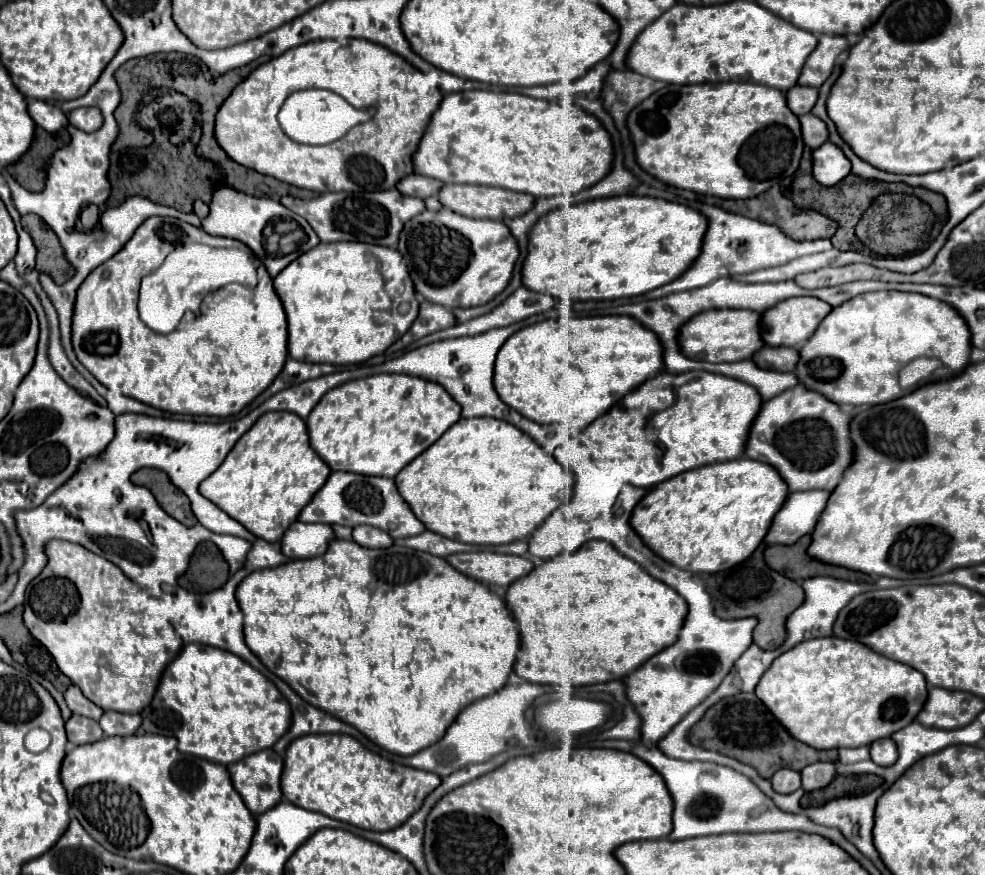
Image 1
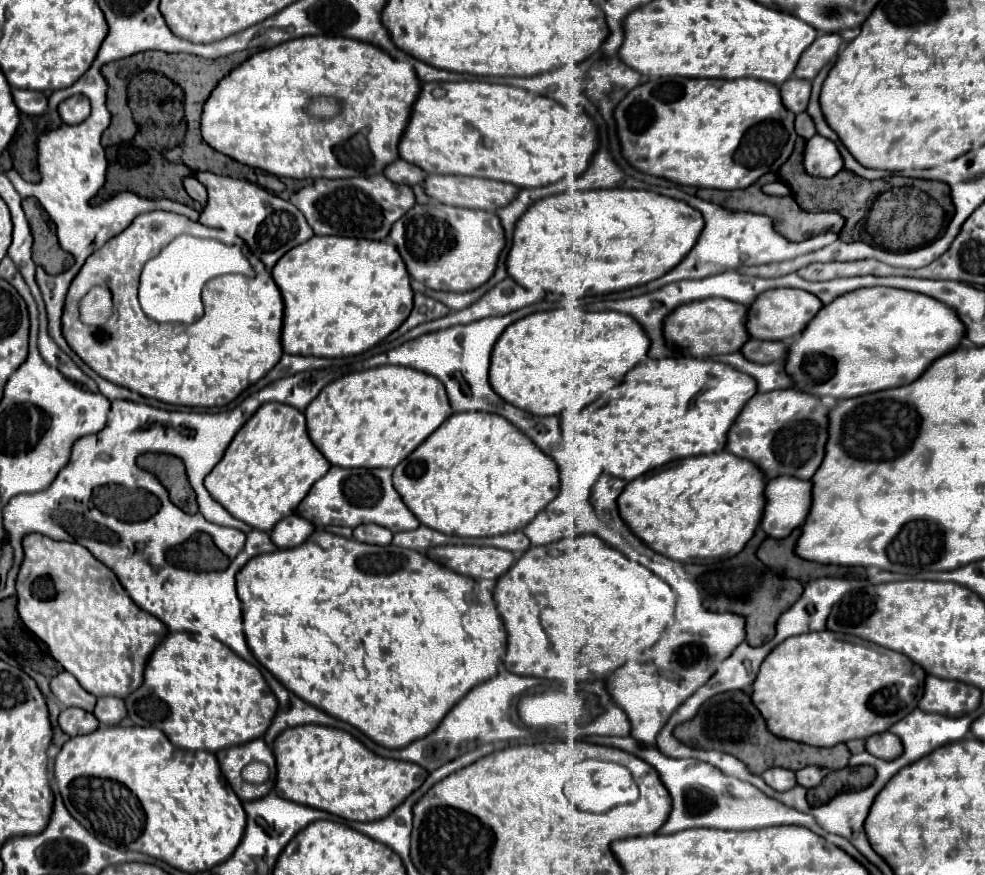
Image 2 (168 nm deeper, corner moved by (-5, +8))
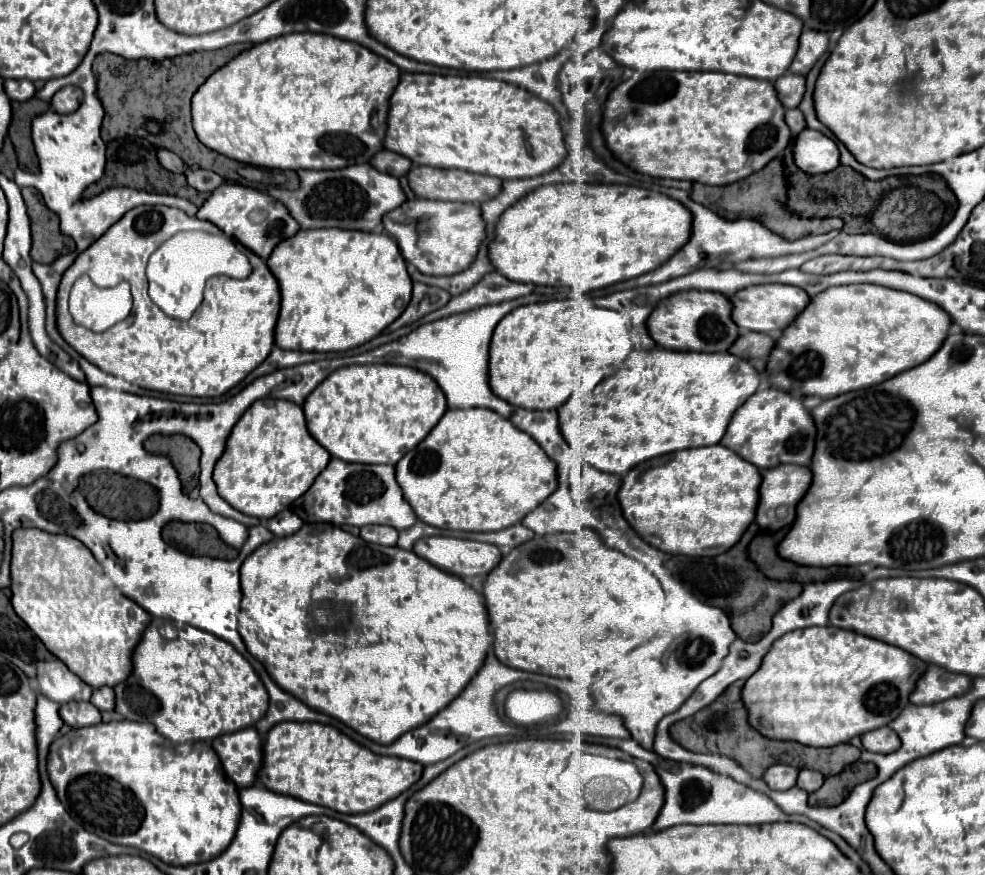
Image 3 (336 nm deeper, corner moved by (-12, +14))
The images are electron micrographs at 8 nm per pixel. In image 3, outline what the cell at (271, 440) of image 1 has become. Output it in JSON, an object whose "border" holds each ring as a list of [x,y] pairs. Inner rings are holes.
{"border":[[[262,398],[234,426],[226,450],[214,468],[218,494],[236,510],[256,518],[274,518],[282,506],[300,498],[328,466],[330,454],[308,432],[304,410],[290,400]]]}

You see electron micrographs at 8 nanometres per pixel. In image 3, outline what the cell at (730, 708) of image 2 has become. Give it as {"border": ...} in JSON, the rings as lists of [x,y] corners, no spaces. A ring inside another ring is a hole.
{"border":[[[734,682],[710,706],[706,706],[704,710],[696,712],[694,716],[690,716],[686,720],[676,722],[670,728],[672,738],[678,744],[684,744],[688,750],[694,750],[694,752],[718,752],[724,756],[732,756],[754,778],[762,778],[764,772],[768,770],[768,766],[772,766],[776,762],[788,762],[788,766],[792,764],[800,770],[810,768],[810,770],[822,772],[824,776],[834,776],[834,774],[842,772],[844,766],[860,760],[862,750],[858,750],[852,744],[838,744],[832,748],[810,748],[810,746],[804,746],[798,742],[770,740],[770,738],[758,734],[758,730],[752,730],[752,726],[748,722],[748,710],[742,702],[742,686],[744,686],[744,682]],[[694,732],[698,734],[698,738],[694,736]],[[696,742],[698,742],[698,746],[694,746]]]}

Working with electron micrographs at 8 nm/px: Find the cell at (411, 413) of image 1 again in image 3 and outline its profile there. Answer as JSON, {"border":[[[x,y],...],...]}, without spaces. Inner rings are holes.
{"border":[[[354,364],[354,366],[344,366],[340,370],[334,370],[304,402],[304,414],[306,414],[306,422],[308,422],[308,430],[310,434],[336,458],[344,460],[344,462],[358,462],[358,464],[396,464],[406,452],[414,450],[426,436],[428,432],[438,424],[438,420],[444,416],[444,412],[448,410],[448,402],[446,402],[446,396],[444,392],[440,390],[440,386],[436,384],[436,380],[422,372],[422,370],[416,370],[416,368],[410,368],[410,366],[396,366],[396,364],[366,364],[366,366],[360,366],[360,364]]]}

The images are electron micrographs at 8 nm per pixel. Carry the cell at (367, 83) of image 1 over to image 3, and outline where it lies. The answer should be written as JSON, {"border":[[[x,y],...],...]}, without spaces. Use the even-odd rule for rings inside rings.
{"border":[[[294,32],[288,36],[280,36],[280,38],[256,44],[250,50],[236,56],[226,66],[218,68],[198,88],[198,92],[192,98],[192,124],[194,124],[194,130],[200,138],[200,142],[204,142],[208,148],[212,148],[228,158],[234,158],[238,162],[268,168],[268,170],[338,170],[338,168],[346,168],[352,164],[366,164],[366,162],[370,162],[370,158],[374,154],[384,150],[390,98],[400,82],[400,76],[402,76],[402,70],[396,64],[388,62],[386,58],[380,58],[376,52],[368,50],[366,46],[360,46],[358,42],[340,40],[336,36],[318,34],[318,32]]]}

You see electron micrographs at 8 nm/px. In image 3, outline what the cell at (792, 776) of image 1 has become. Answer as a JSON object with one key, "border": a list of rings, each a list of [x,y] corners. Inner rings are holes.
{"border":[[[774,764],[766,770],[764,780],[768,782],[768,786],[772,786],[772,790],[790,790],[796,786],[798,780],[798,768],[794,766],[786,766],[786,764]]]}

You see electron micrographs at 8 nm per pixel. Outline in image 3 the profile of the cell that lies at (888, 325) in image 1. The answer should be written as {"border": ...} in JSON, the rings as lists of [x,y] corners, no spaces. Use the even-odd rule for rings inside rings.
{"border":[[[878,284],[834,286],[814,296],[808,310],[776,340],[766,374],[780,390],[834,398],[876,386],[930,360],[948,338],[950,326],[952,318],[938,304],[916,294]]]}

